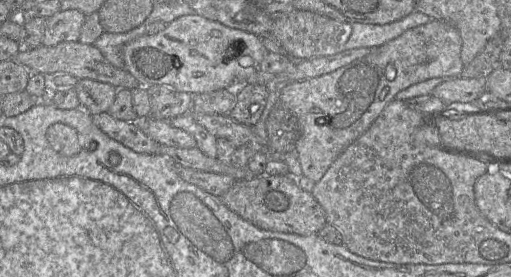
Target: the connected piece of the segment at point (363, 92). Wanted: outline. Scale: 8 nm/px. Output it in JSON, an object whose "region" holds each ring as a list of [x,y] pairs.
{"region":[[[431,19],[426,24],[406,30],[379,47],[368,47],[374,50],[333,72],[284,86],[280,101],[296,117],[299,124],[296,152],[303,175],[315,183],[321,180],[336,158],[370,128],[399,91],[432,78],[461,77],[464,68],[460,57],[461,47],[461,35],[453,25]]]}

